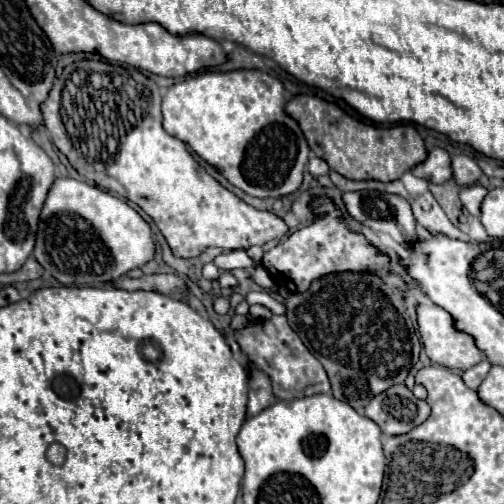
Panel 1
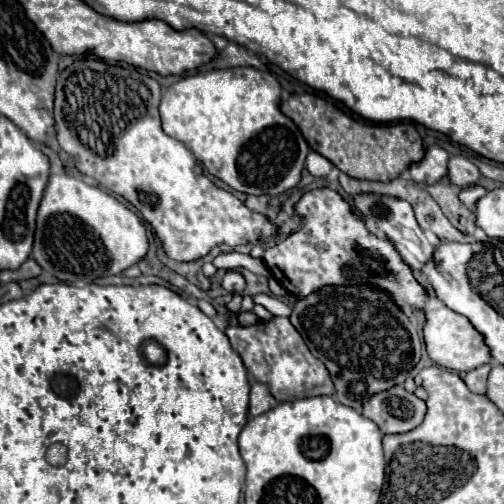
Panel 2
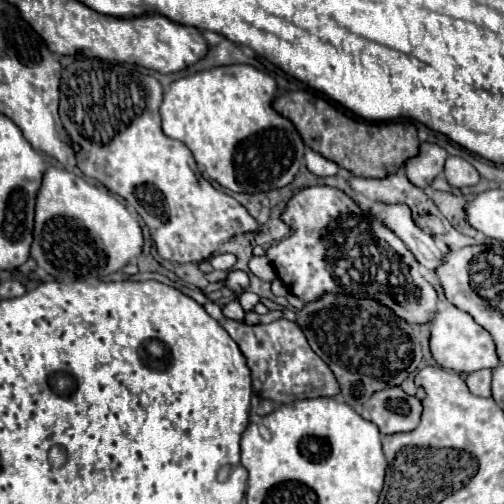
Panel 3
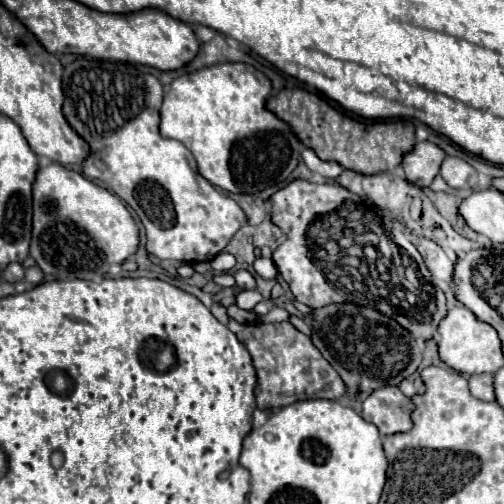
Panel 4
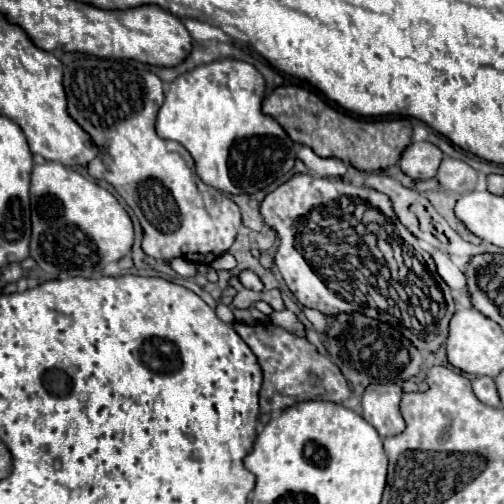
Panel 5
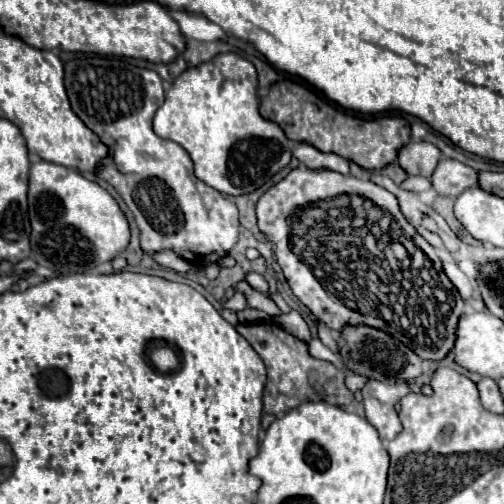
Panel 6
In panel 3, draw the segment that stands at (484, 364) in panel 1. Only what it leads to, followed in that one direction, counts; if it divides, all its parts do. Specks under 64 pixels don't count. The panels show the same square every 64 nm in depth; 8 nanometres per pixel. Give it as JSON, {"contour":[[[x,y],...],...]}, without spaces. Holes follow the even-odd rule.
{"contour":[[[478,370],[468,374],[466,384],[470,388],[470,392],[474,396],[482,396],[482,398],[490,398],[492,390],[490,390],[490,382],[492,382],[492,372],[490,370]]]}

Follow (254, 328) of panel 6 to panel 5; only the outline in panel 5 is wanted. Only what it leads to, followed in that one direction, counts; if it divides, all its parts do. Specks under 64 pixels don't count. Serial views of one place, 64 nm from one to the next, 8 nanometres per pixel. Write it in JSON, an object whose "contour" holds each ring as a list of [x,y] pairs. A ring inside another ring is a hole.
{"contour":[[[232,324],[234,330],[240,334],[240,338],[250,346],[250,350],[256,354],[262,372],[264,382],[260,390],[260,412],[262,414],[278,414],[284,408],[290,408],[292,404],[304,402],[304,400],[326,400],[342,404],[352,396],[352,388],[340,368],[332,364],[330,358],[316,352],[312,344],[308,344],[306,338],[300,338],[280,326],[270,324]]]}

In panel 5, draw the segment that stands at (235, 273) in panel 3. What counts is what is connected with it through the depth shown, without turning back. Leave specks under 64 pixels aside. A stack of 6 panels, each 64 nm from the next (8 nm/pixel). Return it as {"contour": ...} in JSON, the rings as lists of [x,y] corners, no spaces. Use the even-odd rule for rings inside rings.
{"contour":[[[244,270],[244,272],[240,272],[240,282],[246,286],[246,288],[250,288],[250,290],[254,290],[254,292],[262,292],[264,290],[264,284],[262,284],[262,280],[254,274],[254,272],[250,272],[250,270]]]}

